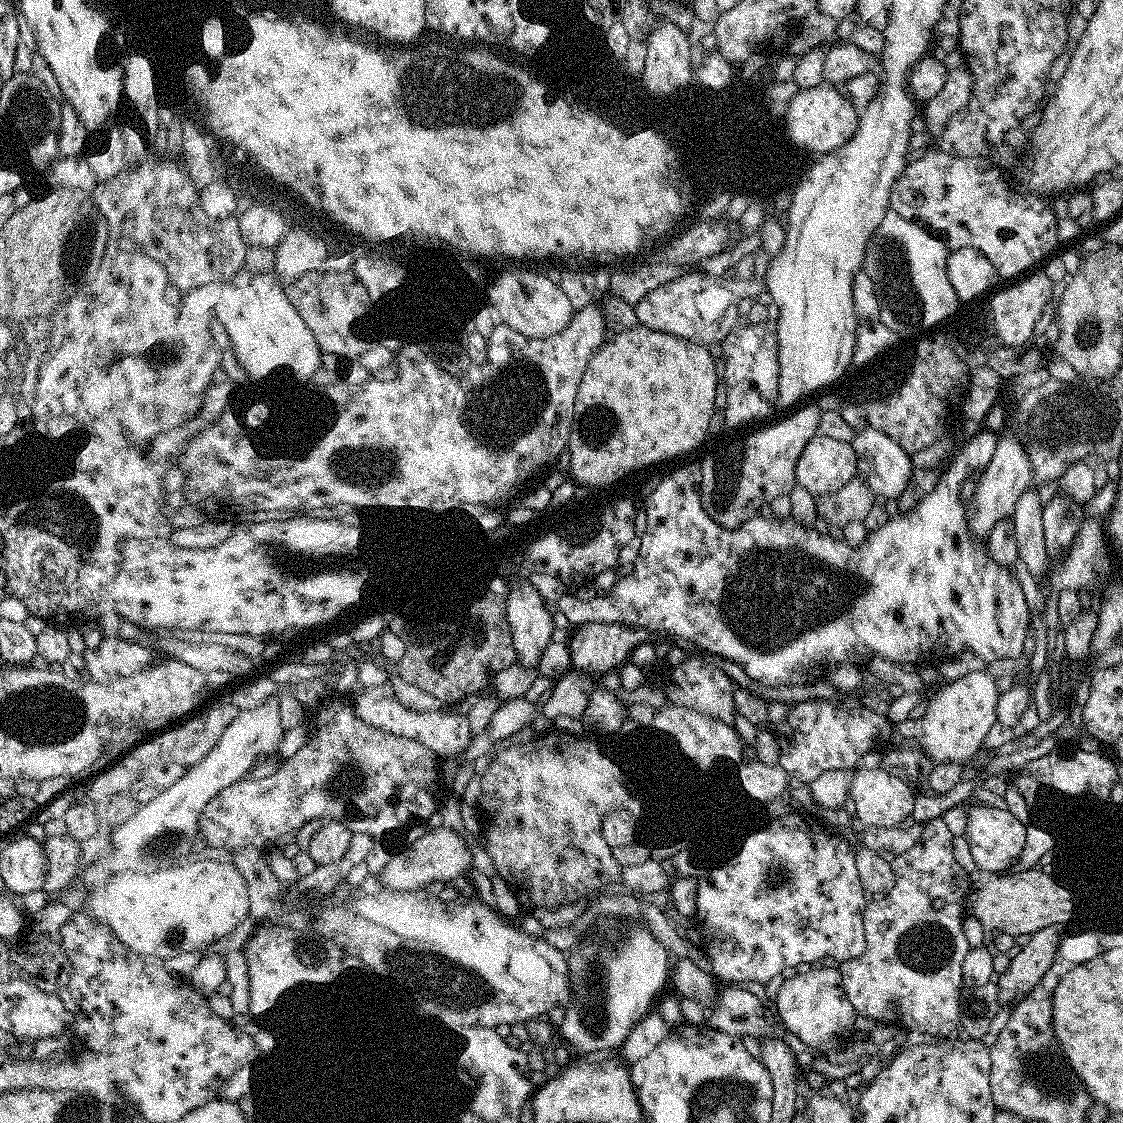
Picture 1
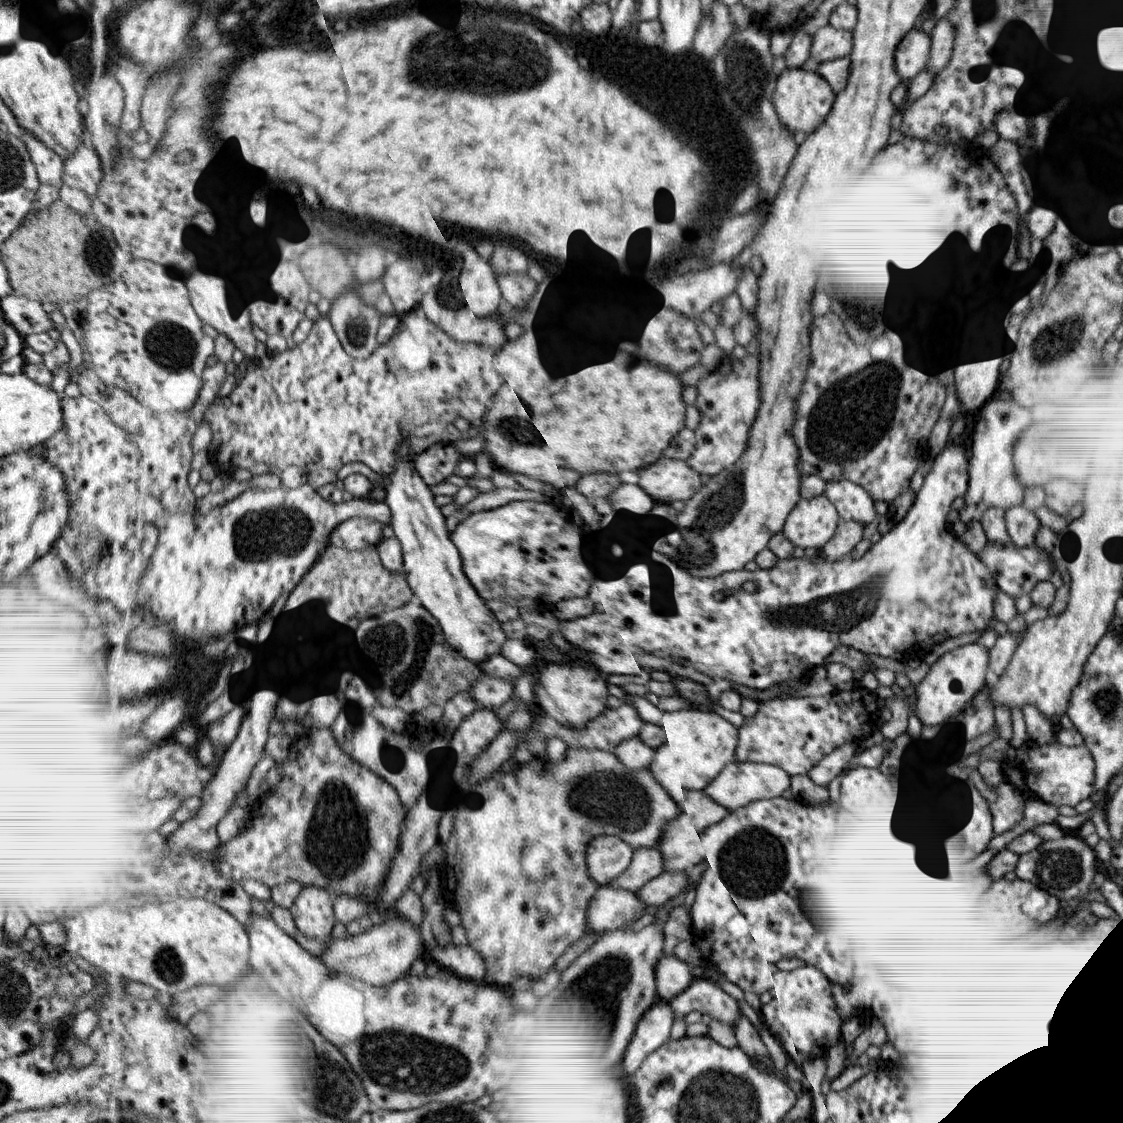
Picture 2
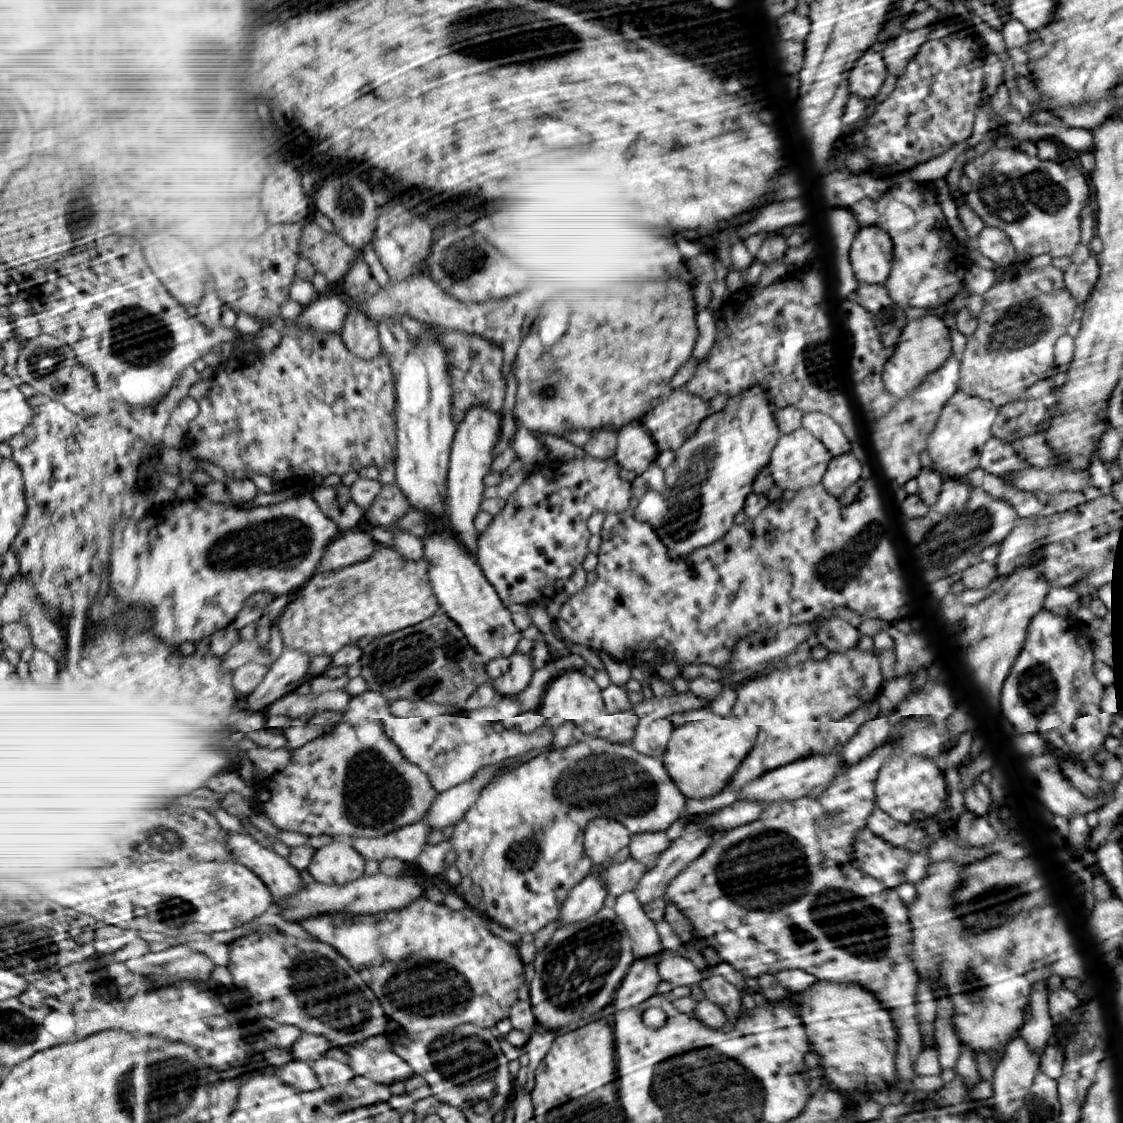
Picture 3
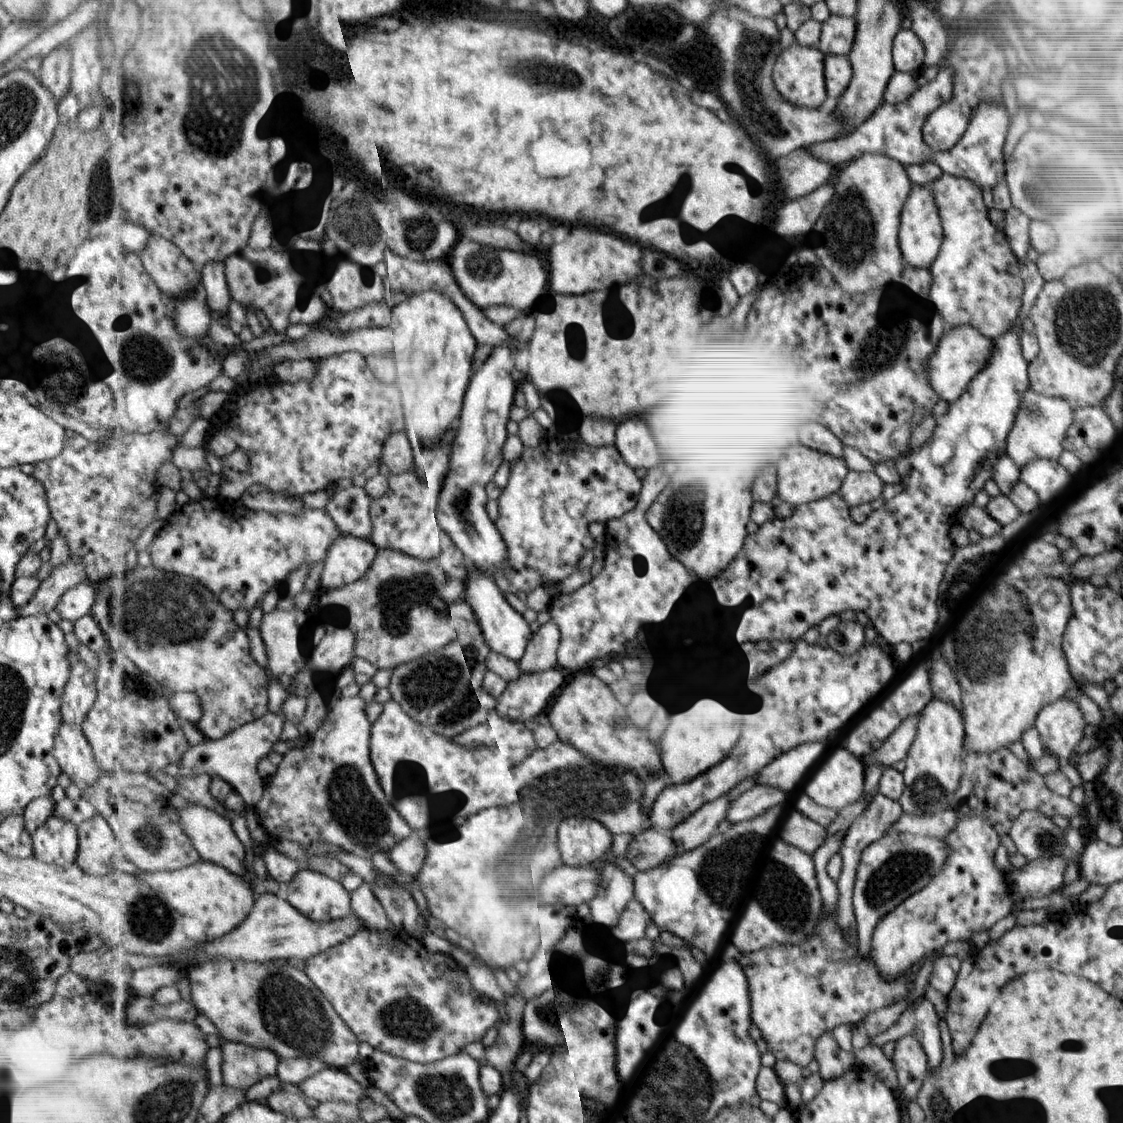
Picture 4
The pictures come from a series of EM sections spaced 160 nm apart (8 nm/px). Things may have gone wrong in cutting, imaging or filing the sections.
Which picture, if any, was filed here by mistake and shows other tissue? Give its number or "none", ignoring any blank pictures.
none

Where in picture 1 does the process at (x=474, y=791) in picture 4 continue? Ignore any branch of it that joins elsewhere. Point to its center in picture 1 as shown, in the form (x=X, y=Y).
(x=450, y=734)

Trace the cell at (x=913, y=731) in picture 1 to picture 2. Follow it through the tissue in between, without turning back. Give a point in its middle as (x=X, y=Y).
(x=943, y=696)

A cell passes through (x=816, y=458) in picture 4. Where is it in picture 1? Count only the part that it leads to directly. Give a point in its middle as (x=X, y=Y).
(x=825, y=465)

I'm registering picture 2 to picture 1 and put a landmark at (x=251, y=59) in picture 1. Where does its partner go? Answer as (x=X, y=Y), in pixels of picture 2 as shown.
(x=232, y=101)

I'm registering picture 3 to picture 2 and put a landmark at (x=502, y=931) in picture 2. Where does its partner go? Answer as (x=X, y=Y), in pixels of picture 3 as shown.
(x=519, y=883)

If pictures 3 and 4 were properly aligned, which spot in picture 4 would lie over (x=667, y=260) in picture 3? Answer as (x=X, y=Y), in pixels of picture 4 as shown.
(x=659, y=276)

